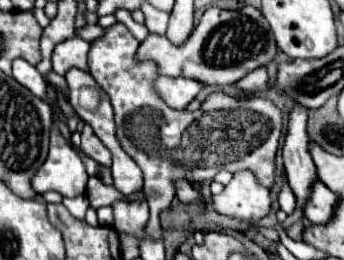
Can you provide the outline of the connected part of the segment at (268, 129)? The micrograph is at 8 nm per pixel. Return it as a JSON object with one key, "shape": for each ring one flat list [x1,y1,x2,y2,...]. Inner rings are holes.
{"shape":[[117,22,107,28,101,38,91,42,87,64,93,78,111,98,115,110,117,140,121,148,137,162,145,176,145,192,149,196,147,204,151,208,147,230,151,230,151,234,161,234,159,212,171,206,171,200,175,198,173,182,177,178,189,182,203,182,213,180,219,170,237,172,249,168,257,174,259,182,271,188,275,152,283,130,279,108,261,96,237,100,233,96,223,94,223,108,219,110,219,98,215,94,209,96,197,112,173,110,155,90,155,80,159,78,157,66,151,62,135,60,137,48,139,42,131,36,125,24],[185,136,189,136,189,144,185,142]]}

